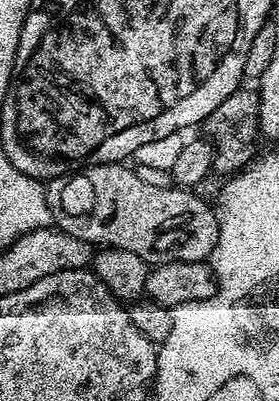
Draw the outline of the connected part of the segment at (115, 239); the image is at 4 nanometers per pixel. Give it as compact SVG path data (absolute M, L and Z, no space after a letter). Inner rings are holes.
M98 163L95 167L83 167L72 175L61 175L45 184L46 200L53 226L66 235L99 248L115 247L124 253L136 253L148 265L160 263L201 263L214 254L218 240L218 217L210 207L194 195L193 190L175 185L157 187L148 185L138 176L133 166L122 163Z

